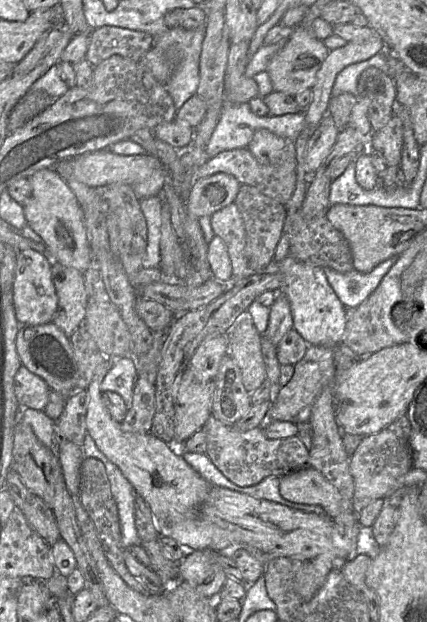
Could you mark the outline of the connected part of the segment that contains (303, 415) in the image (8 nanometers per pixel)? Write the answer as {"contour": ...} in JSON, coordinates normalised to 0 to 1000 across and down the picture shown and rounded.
{"contour":[[[724,556],[710,577],[691,587],[684,611],[656,625],[628,666],[628,677],[674,677],[700,682],[726,675],[728,659],[745,635],[761,622],[775,619],[780,622],[787,600],[782,564],[785,559],[766,556]]]}

